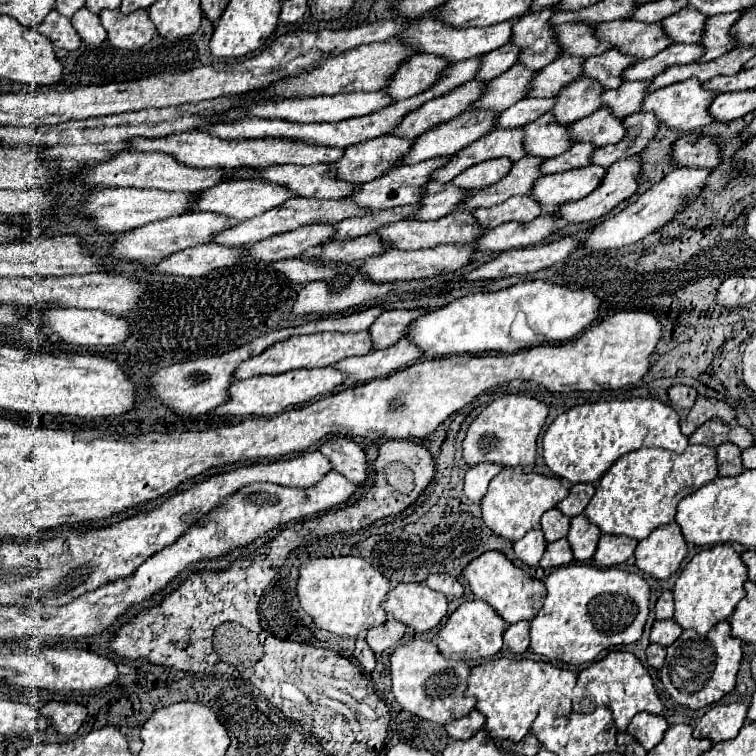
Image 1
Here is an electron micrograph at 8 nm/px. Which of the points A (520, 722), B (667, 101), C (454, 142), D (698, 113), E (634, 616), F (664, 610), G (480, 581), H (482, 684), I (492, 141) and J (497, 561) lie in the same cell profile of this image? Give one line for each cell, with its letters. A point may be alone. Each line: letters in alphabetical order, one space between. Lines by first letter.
A H
B D
C
E
F
G J
I

